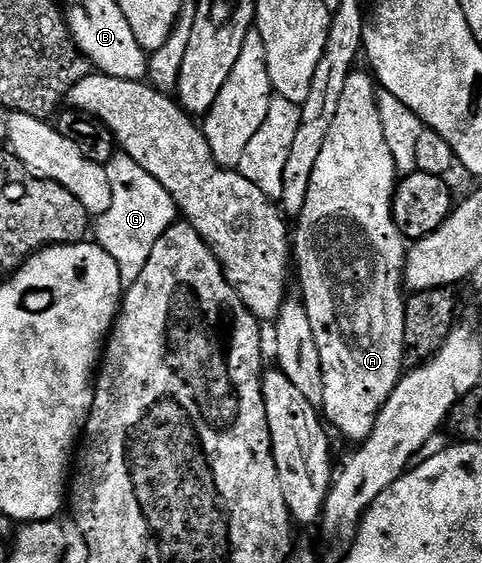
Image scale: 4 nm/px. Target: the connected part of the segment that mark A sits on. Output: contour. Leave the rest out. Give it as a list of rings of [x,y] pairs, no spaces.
[[[360,70],[346,77],[342,105],[338,105],[322,154],[314,164],[306,205],[302,205],[302,213],[295,220],[296,227],[294,223],[294,267],[300,270],[298,295],[310,317],[310,329],[314,329],[318,357],[322,357],[322,415],[356,445],[370,437],[382,405],[386,405],[406,371],[404,258],[409,253],[392,216],[392,194],[398,176],[378,113],[378,87],[367,70]]]

